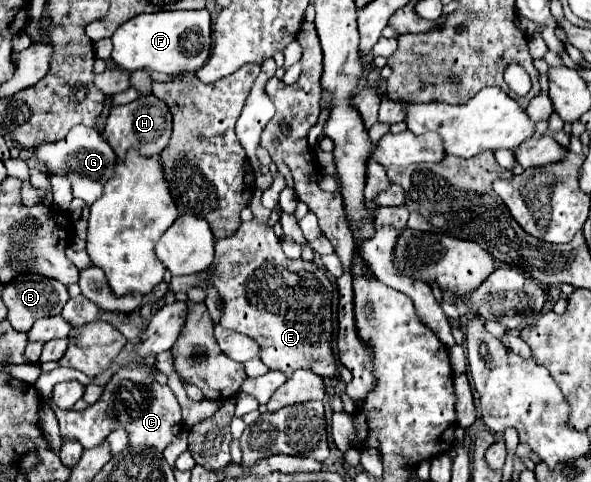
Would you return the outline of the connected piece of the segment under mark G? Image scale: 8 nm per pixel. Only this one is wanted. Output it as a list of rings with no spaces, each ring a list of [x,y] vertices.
[[[84,125],[74,127],[66,139],[58,143],[44,143],[34,149],[34,159],[40,165],[46,165],[54,175],[66,175],[72,183],[74,197],[84,199],[86,206],[90,207],[100,195],[104,183],[114,175],[114,151],[112,147],[100,137],[98,131],[88,129]]]

